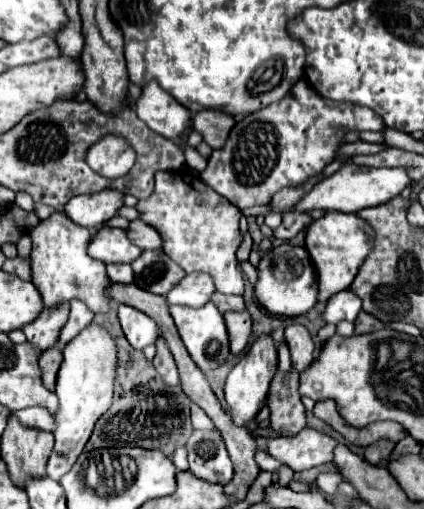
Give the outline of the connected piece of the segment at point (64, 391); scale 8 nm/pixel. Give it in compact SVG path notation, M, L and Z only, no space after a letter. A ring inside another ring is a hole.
M90 324L84 328L74 340L70 340L64 348L64 362L58 370L56 378L56 396L58 408L52 414L56 430L54 430L54 450L48 458L46 474L52 480L60 480L68 468L82 454L96 420L112 406L112 388L116 376L116 344L110 334L98 324Z

